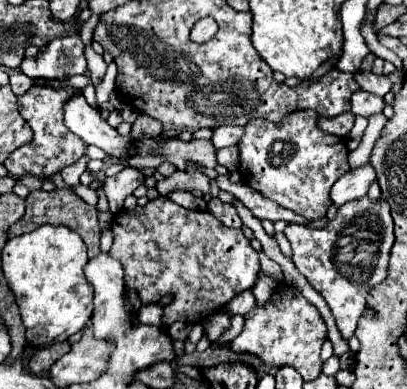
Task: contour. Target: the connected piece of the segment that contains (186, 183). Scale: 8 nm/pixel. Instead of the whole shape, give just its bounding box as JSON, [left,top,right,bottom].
[156,169,208,197]

